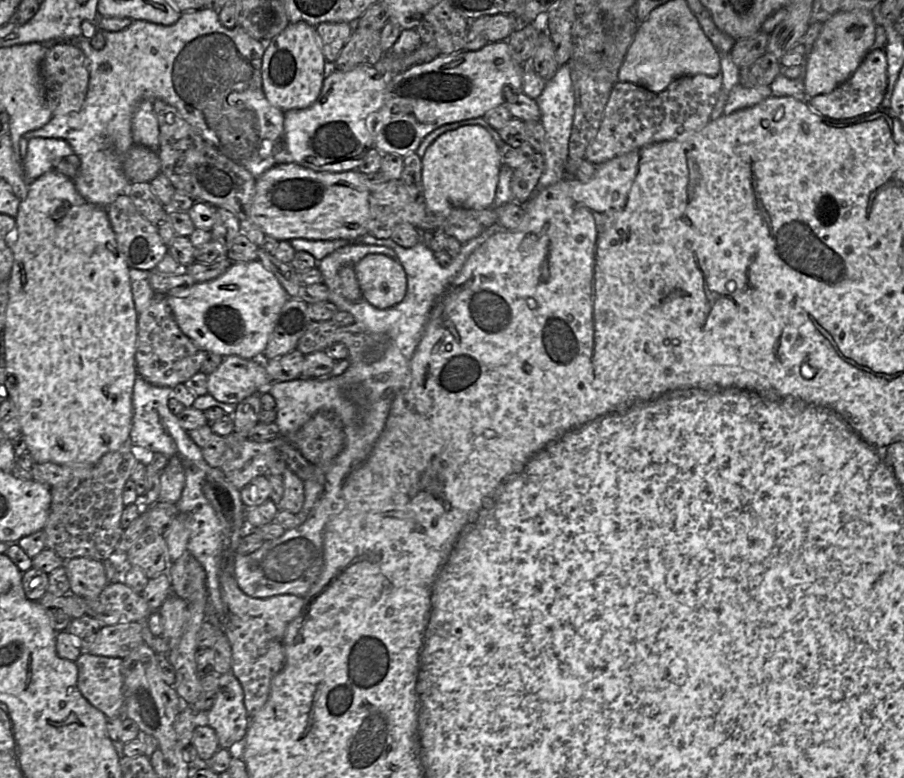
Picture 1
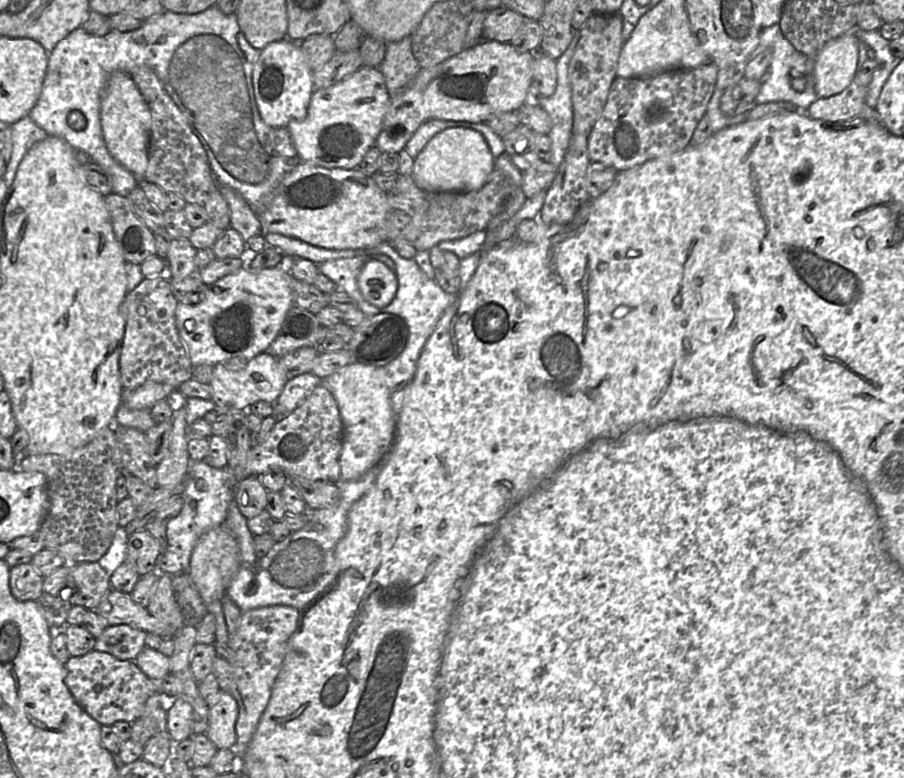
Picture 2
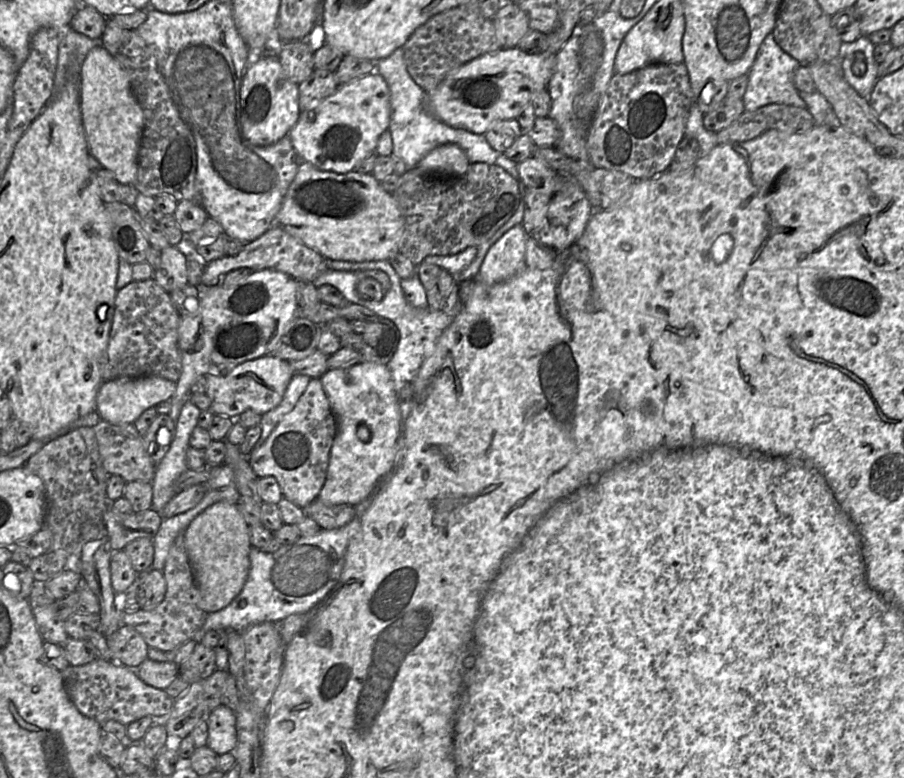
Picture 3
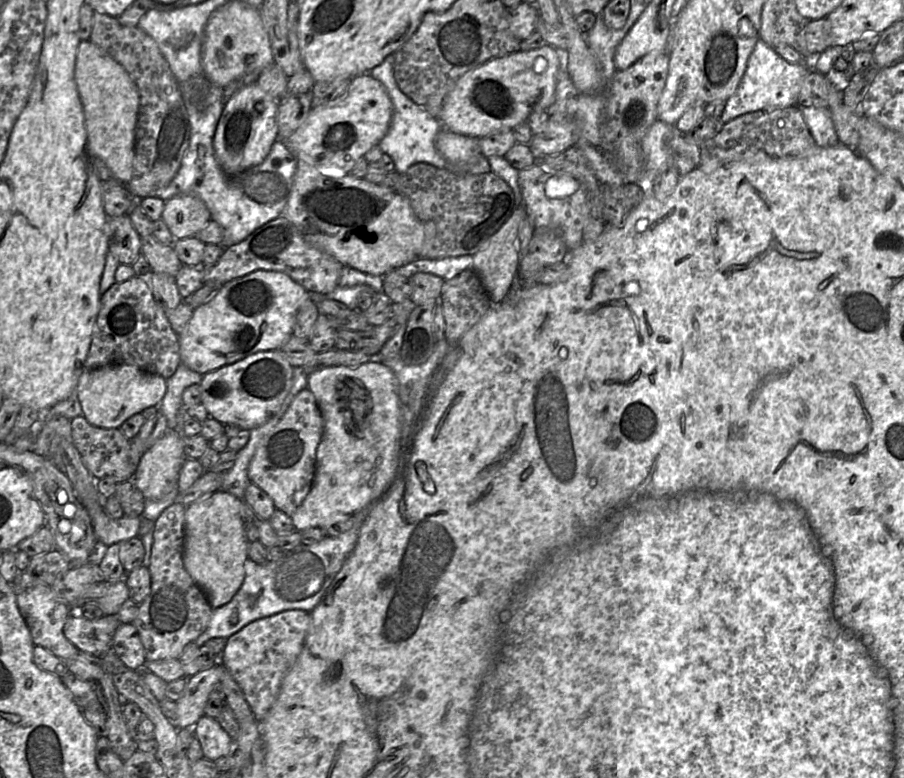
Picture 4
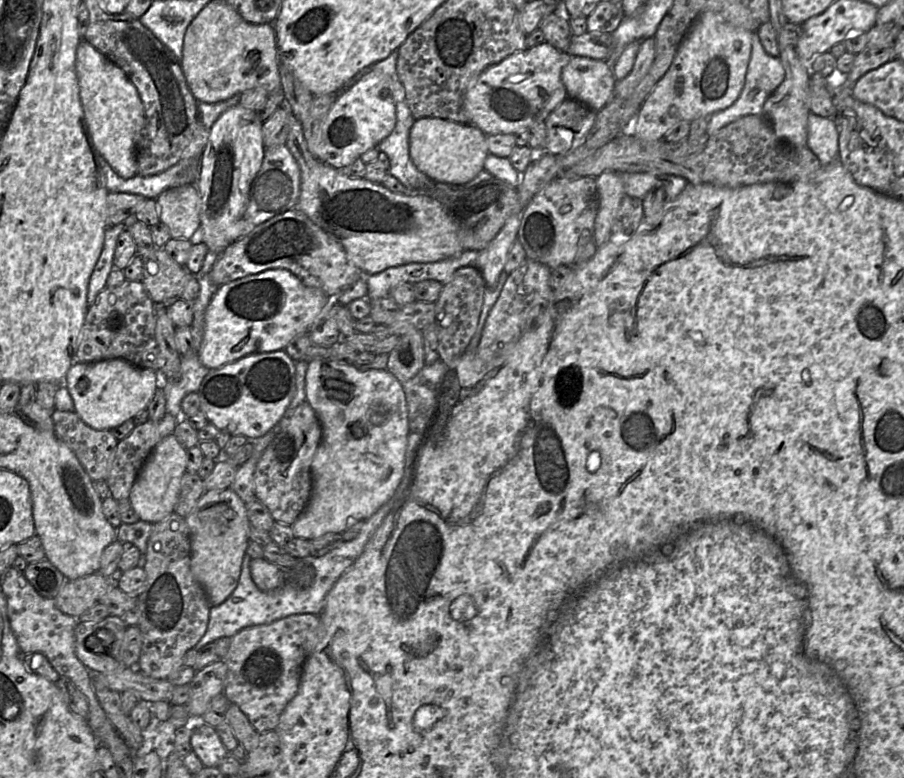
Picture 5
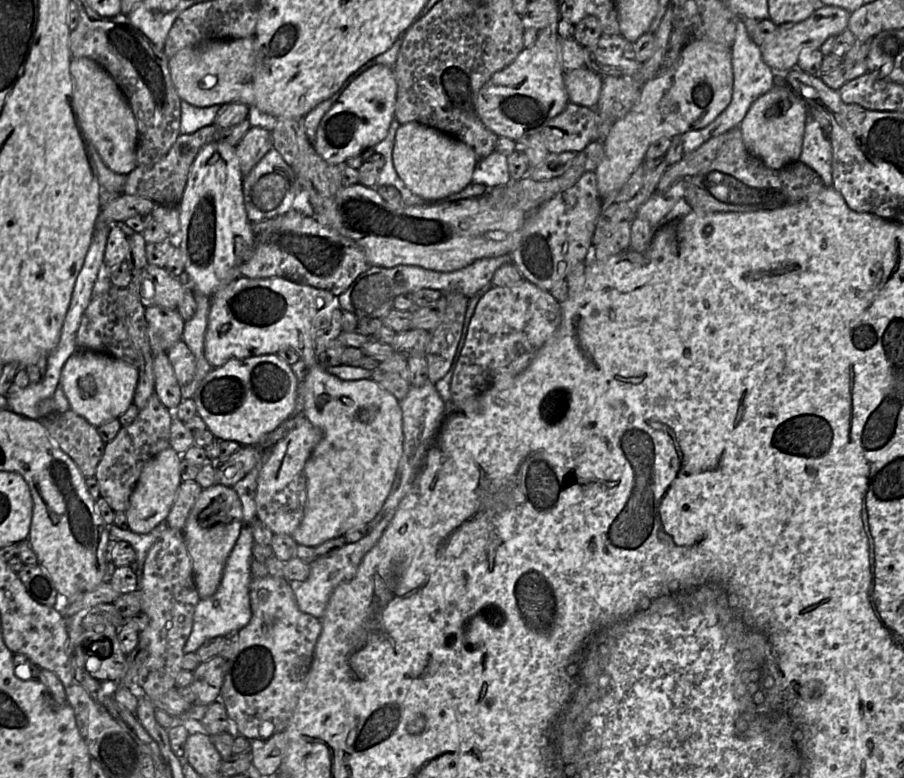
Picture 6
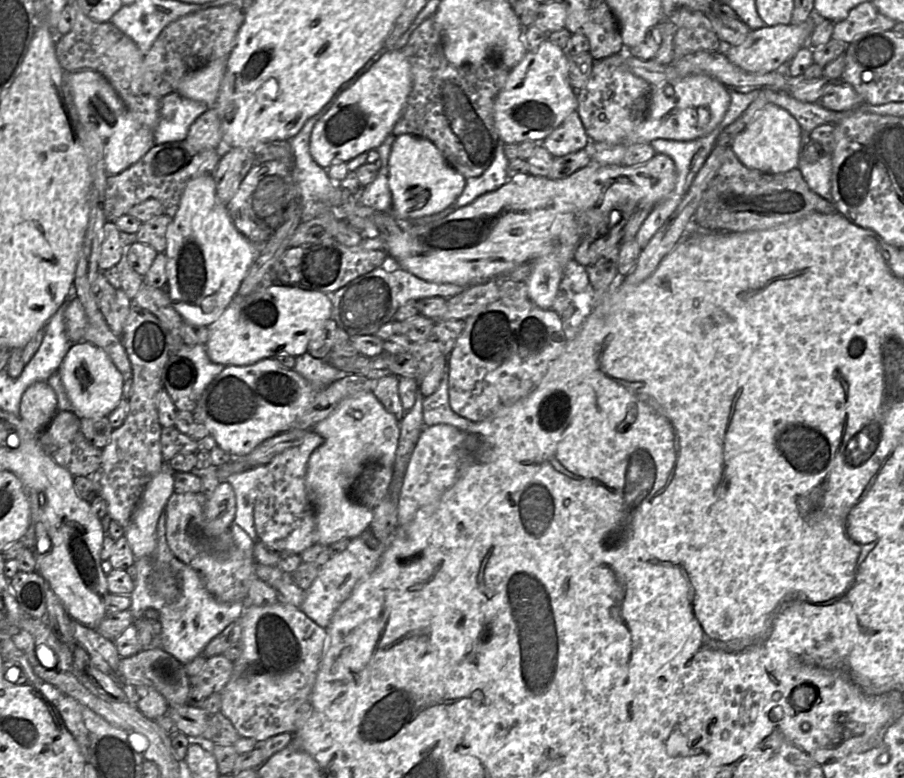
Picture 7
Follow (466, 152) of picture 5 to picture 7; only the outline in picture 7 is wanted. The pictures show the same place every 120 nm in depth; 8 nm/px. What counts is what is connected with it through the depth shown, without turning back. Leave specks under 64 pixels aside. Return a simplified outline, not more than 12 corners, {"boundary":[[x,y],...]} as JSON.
{"boundary":[[394,138],[390,212],[446,209],[466,180],[430,140]]}

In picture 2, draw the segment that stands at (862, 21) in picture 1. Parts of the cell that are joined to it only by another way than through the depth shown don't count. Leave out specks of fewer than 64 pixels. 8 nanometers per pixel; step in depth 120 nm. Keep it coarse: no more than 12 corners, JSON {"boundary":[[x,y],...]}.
{"boundary":[[846,33],[814,58],[818,97],[840,93],[858,70],[860,40]]}

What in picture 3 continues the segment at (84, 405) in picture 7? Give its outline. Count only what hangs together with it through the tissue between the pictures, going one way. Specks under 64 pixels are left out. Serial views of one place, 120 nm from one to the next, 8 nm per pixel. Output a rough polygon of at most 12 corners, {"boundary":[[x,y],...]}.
{"boundary":[[158,376],[104,381],[96,412],[133,424],[170,400],[176,383]]}

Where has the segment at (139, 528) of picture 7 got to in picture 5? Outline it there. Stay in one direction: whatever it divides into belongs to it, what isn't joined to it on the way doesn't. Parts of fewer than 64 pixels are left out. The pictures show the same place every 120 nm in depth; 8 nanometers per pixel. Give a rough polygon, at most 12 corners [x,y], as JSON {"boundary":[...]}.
{"boundary":[[170,434],[152,449],[129,501],[154,524],[174,512],[186,449]]}

